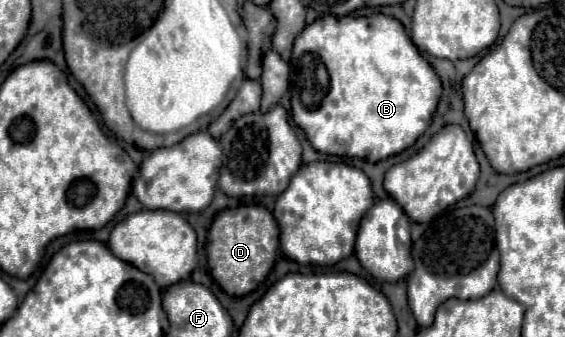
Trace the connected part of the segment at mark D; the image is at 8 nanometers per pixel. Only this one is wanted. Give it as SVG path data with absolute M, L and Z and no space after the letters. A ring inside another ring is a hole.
M242 205L236 209L224 209L216 215L208 231L208 267L212 279L234 297L252 293L270 273L278 251L280 227L272 213L262 205Z

